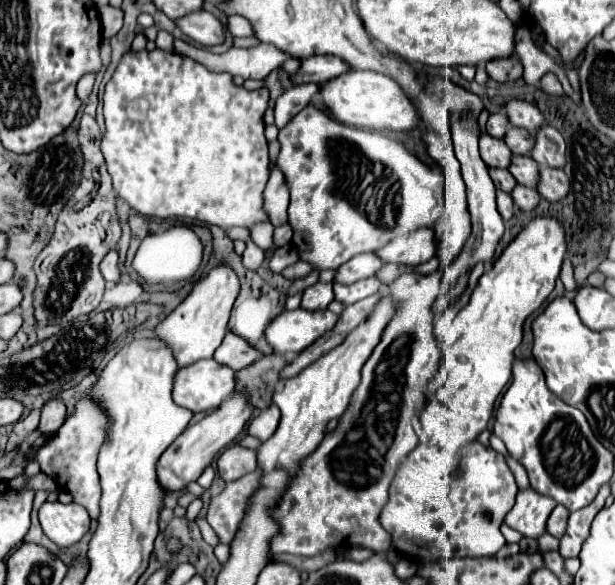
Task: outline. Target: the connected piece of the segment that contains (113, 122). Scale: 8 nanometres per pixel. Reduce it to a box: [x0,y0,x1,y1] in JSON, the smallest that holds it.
[100,51,268,229]

